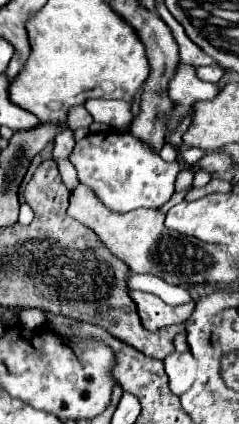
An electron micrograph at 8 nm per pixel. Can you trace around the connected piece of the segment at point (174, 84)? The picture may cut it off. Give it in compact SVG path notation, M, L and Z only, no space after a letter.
M179 64L177 74L169 82L169 98L173 100L175 108L173 108L173 118L171 118L167 134L175 128L175 124L183 116L189 114L193 102L197 102L197 100L213 100L213 98L217 98L219 92L221 92L219 84L203 82L203 80L199 80L195 76L195 68Z

